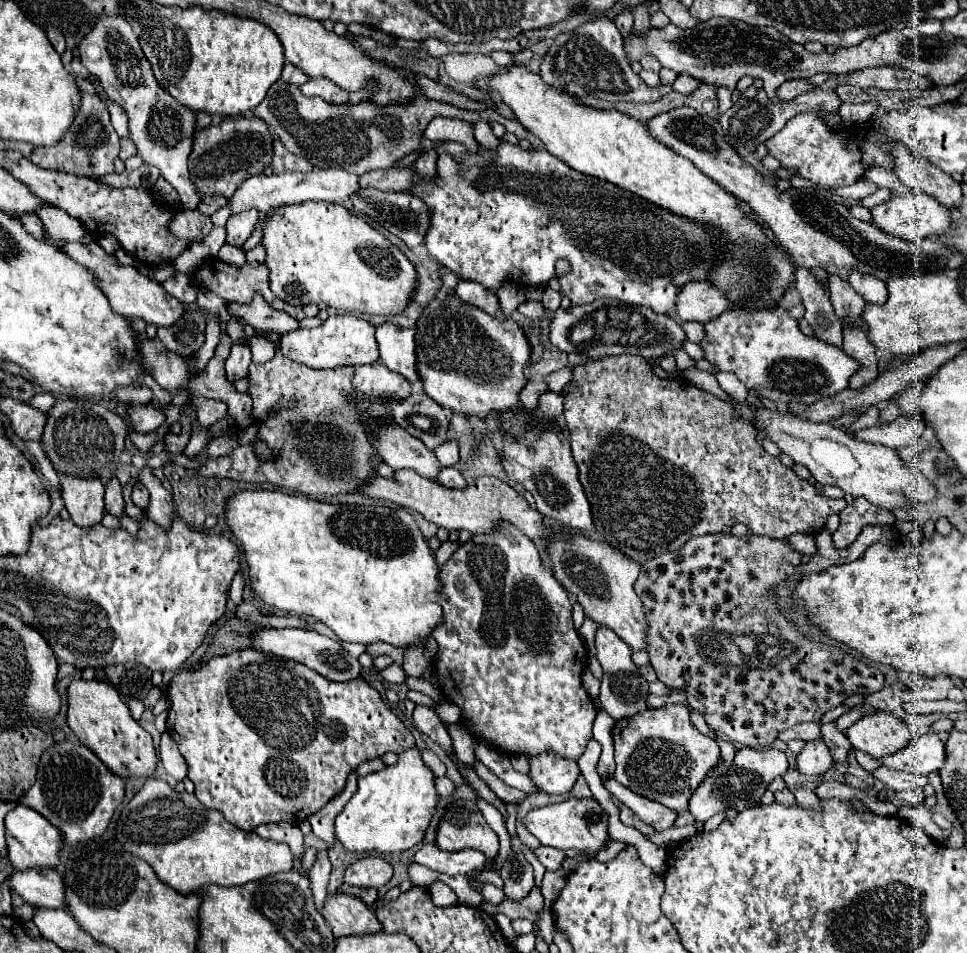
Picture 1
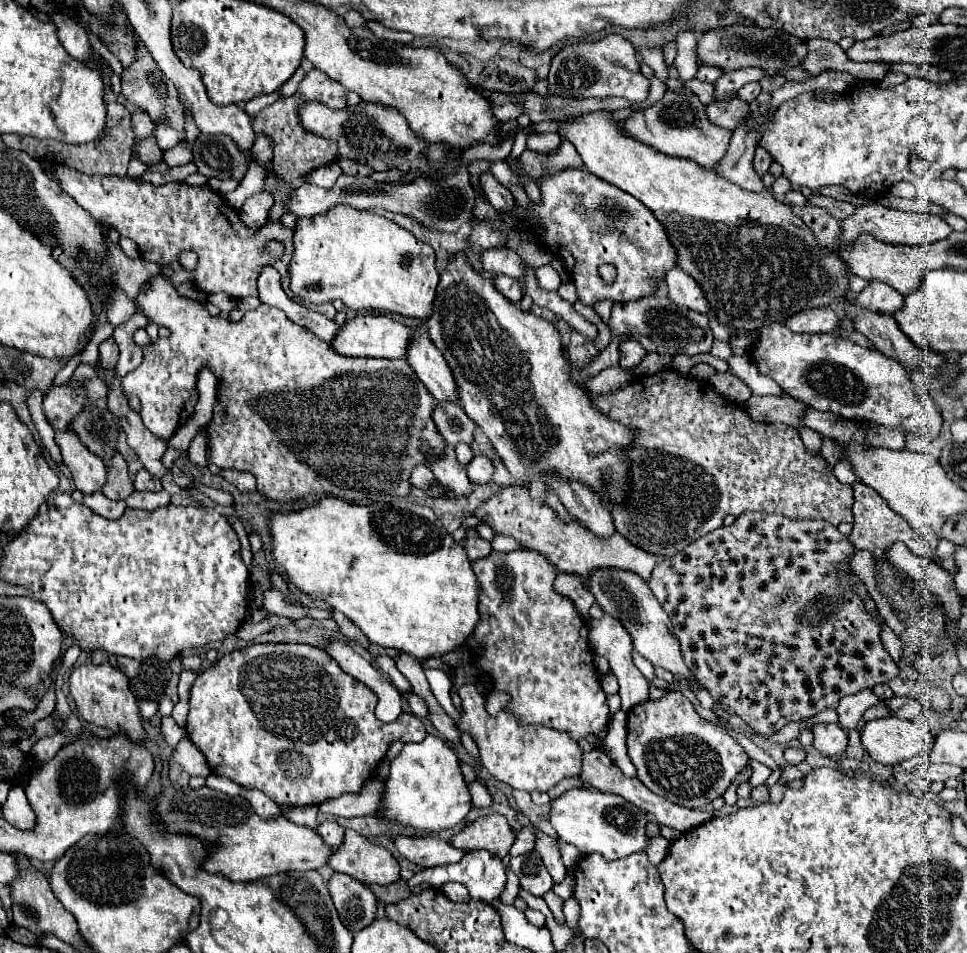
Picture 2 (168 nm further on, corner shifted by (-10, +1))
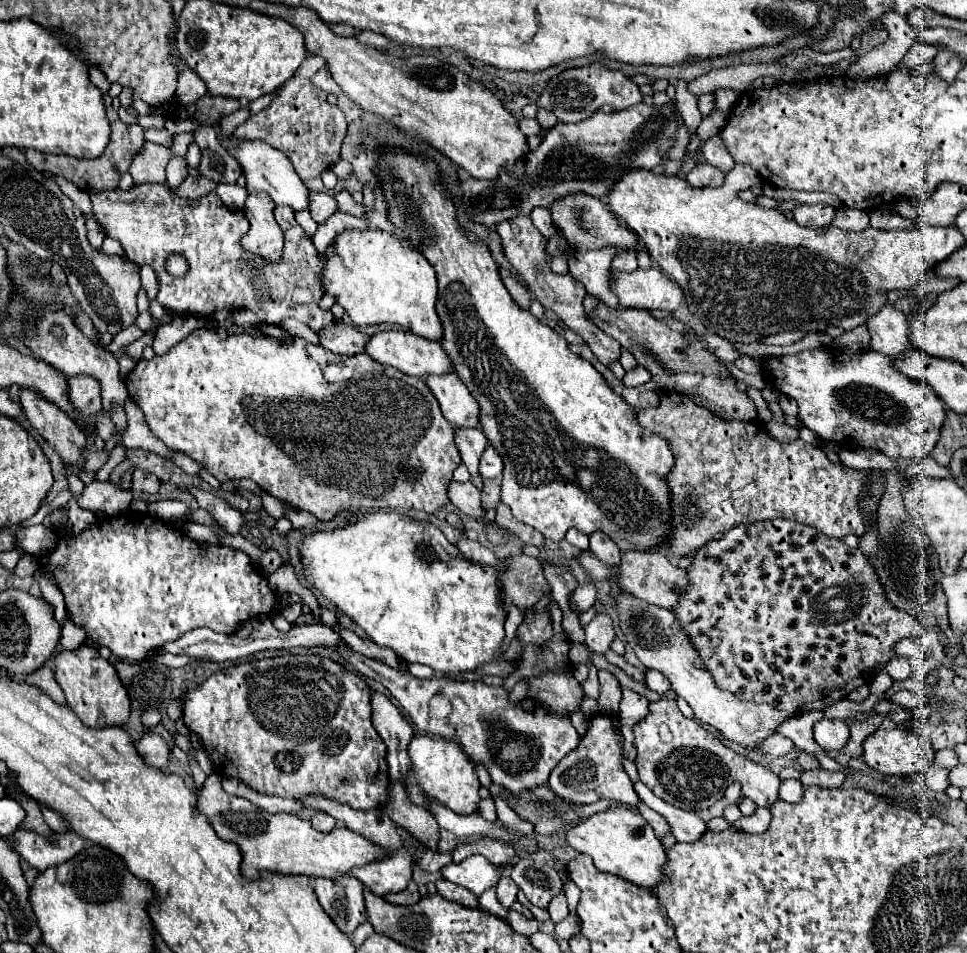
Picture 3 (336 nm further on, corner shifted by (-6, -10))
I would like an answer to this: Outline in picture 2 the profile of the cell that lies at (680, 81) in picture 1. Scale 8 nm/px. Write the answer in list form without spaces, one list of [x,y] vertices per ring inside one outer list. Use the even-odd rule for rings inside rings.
[[[700,65],[698,73],[696,73],[696,79],[700,81],[706,81],[706,83],[714,83],[724,71],[718,71],[718,67],[708,67],[708,65]]]

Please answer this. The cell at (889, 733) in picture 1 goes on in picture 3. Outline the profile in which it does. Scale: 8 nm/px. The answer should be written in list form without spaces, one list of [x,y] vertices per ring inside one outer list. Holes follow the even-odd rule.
[[[886,728],[886,730],[876,730],[870,734],[864,744],[864,760],[866,764],[886,776],[912,776],[926,772],[932,762],[934,762],[934,748],[930,744],[928,736],[922,736],[914,730],[904,730],[904,728]]]

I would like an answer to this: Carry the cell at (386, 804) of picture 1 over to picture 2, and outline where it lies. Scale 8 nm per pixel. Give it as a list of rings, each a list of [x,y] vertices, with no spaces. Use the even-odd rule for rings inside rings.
[[[426,735],[422,743],[406,743],[400,755],[394,761],[390,761],[390,777],[384,783],[384,811],[378,813],[378,817],[396,819],[398,823],[426,831],[442,831],[458,825],[468,815],[470,809],[472,809],[472,797],[468,783],[464,781],[464,775],[460,771],[460,759],[450,749],[450,745],[440,737]]]

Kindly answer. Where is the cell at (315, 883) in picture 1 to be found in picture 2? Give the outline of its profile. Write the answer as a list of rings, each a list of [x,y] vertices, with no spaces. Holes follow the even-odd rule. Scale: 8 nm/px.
[[[330,819],[318,823],[318,833],[320,833],[322,839],[324,839],[326,843],[330,843],[332,847],[338,847],[338,845],[342,843],[342,839],[344,839],[344,827],[338,825],[336,821],[330,821]]]

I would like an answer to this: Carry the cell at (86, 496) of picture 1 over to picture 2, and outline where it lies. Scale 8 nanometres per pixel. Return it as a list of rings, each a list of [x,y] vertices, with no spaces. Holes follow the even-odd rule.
[[[56,431],[56,443],[62,451],[64,465],[72,471],[74,487],[84,495],[100,491],[106,483],[104,461],[88,451],[88,447],[82,445],[74,431]]]

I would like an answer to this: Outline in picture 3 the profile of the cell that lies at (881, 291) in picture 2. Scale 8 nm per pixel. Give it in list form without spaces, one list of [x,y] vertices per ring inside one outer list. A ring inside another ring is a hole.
[[[884,304],[876,314],[866,320],[866,328],[872,336],[872,348],[876,352],[898,356],[910,348],[910,324],[904,312],[890,304]]]

